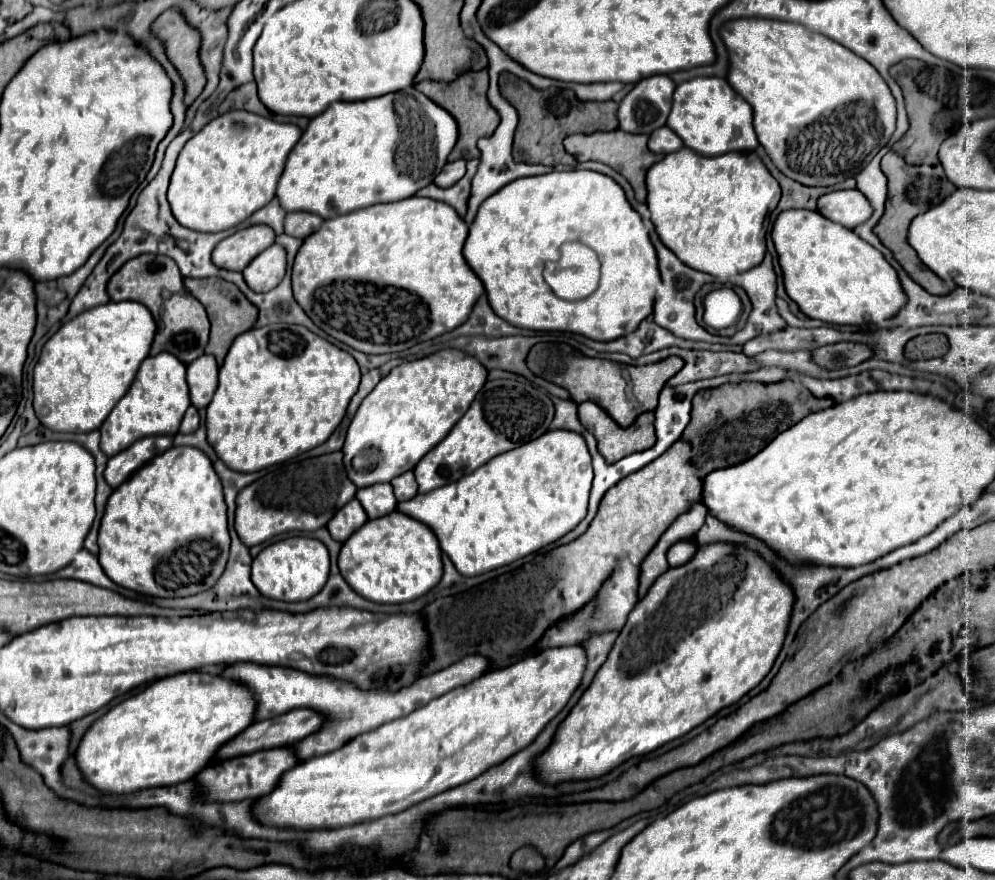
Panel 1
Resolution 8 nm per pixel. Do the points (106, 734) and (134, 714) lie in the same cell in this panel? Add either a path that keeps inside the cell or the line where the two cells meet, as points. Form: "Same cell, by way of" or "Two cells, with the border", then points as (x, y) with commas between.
Same cell, by way of (121, 728)

